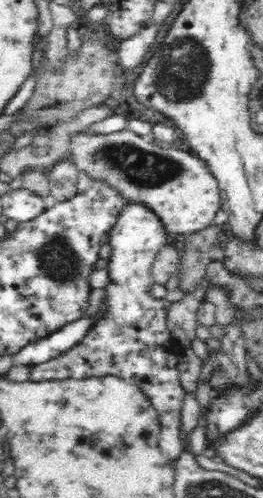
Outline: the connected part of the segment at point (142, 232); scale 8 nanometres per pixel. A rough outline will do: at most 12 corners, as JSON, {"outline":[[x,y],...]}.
{"outline":[[125,205],[108,240],[100,318],[29,380],[116,376],[184,450],[182,346],[150,295],[164,225]]}

